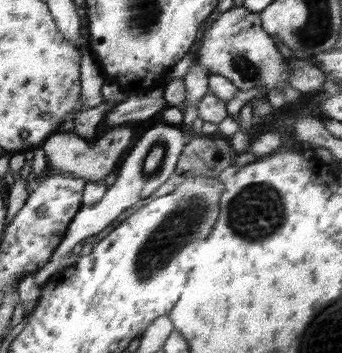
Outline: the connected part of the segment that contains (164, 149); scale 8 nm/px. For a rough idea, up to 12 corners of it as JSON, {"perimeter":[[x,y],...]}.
{"perimeter":[[141,128],[108,194],[83,205],[52,262],[41,289],[88,236],[150,198],[177,173],[184,128]]}

